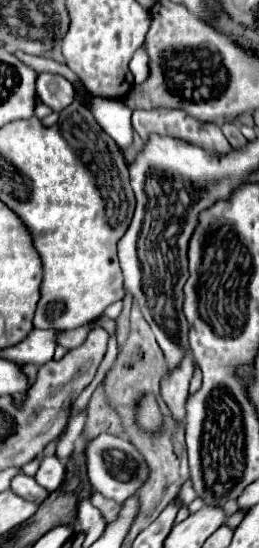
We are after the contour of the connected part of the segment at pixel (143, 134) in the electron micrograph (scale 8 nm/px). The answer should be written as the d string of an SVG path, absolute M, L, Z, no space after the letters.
M134 110L132 126L142 140L148 140L152 134L162 134L196 144L214 156L226 156L232 152L232 146L218 124L198 122L182 110Z

